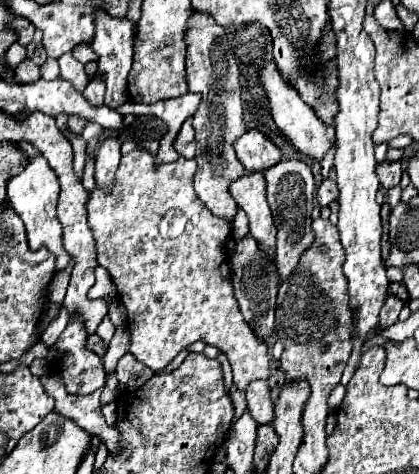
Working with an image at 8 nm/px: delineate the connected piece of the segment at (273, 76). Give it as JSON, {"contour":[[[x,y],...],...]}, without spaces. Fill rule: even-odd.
{"contour":[[[267,62],[265,68],[259,72],[259,80],[263,84],[263,90],[265,90],[265,96],[269,98],[269,104],[271,104],[271,116],[273,116],[273,122],[277,124],[277,128],[291,140],[291,144],[301,150],[301,154],[313,158],[313,160],[323,160],[325,154],[333,148],[335,144],[335,128],[321,122],[317,118],[317,114],[311,110],[311,106],[307,106],[301,96],[297,94],[297,90],[293,90],[279,74],[277,66],[273,62]]]}

